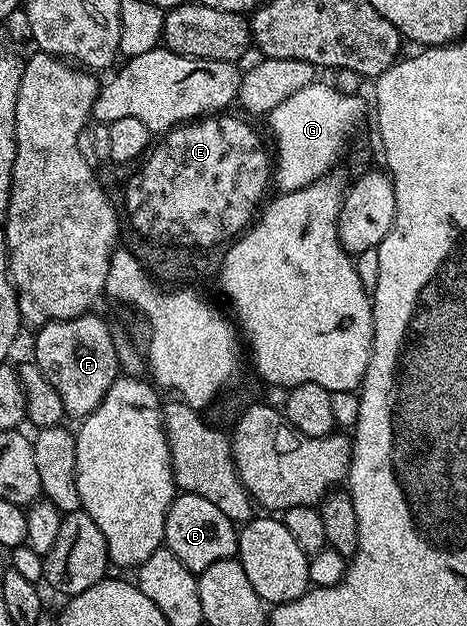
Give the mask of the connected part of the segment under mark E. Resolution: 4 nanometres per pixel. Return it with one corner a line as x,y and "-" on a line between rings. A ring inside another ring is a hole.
205,116
174,126
130,176
125,186
125,210
142,239
182,248
205,248
201,246
217,246
236,239
254,221
262,205
261,197
271,186
271,154
265,151
260,136
244,122
244,117
221,117
225,116

